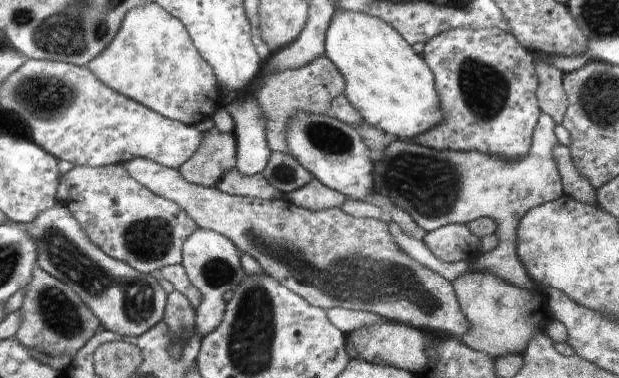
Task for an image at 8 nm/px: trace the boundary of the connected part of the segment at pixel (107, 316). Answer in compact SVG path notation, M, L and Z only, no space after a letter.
M63 203L39 212L33 222L24 225L37 244L37 267L75 290L101 322L102 329L119 336L137 337L163 320L168 294L161 284L151 273L141 274L126 262L107 256L87 238Z

